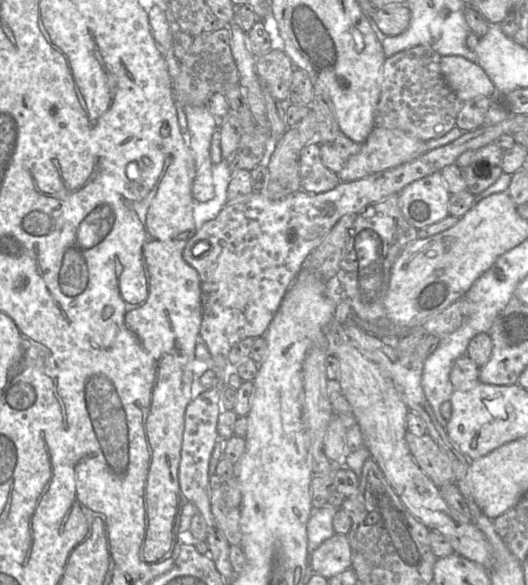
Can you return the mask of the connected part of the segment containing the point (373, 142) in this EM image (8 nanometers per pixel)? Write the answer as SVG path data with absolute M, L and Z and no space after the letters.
M375 126L366 141L362 144L361 149L344 162L342 169L338 173L338 177L341 182L352 182L398 167L426 152L428 152L426 151L426 141L422 141L399 129L387 129Z

